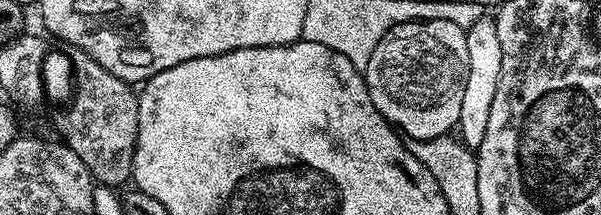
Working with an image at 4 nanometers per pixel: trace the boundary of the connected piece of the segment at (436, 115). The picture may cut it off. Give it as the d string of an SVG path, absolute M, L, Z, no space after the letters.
M441 19L403 23L387 31L370 53L368 66L362 71L370 97L384 118L405 136L432 139L459 124L470 69L464 32L454 21Z

